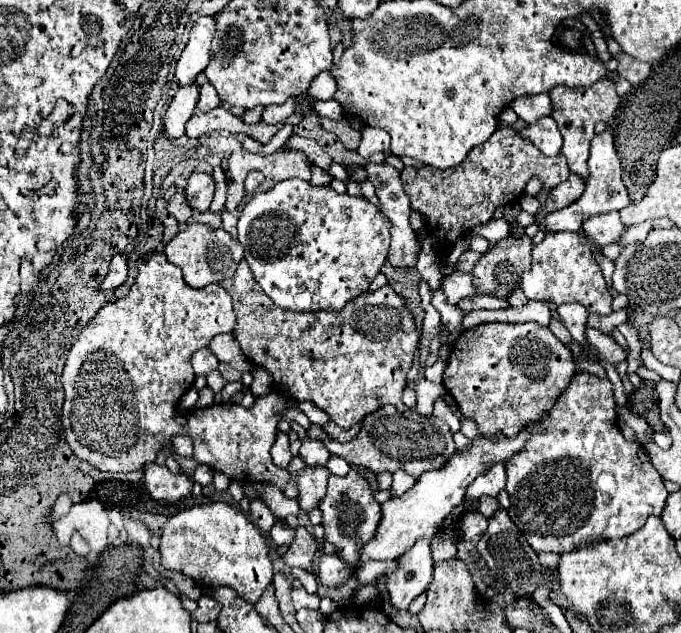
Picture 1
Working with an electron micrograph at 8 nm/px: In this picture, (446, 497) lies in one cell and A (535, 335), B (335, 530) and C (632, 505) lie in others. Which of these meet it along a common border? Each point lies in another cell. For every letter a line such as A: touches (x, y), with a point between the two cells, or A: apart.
A: touches (517, 429)
B: touches (374, 534)
C: touches (531, 437)

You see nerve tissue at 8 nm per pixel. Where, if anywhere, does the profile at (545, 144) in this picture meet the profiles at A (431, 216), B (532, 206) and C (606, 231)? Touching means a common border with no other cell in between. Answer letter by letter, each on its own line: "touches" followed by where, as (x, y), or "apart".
A: touches (536, 146)
B: apart
C: apart

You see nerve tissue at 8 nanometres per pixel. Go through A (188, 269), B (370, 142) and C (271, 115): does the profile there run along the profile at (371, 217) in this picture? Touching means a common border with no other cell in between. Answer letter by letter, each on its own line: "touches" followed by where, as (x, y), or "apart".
A: touches (242, 247)
B: apart
C: apart

